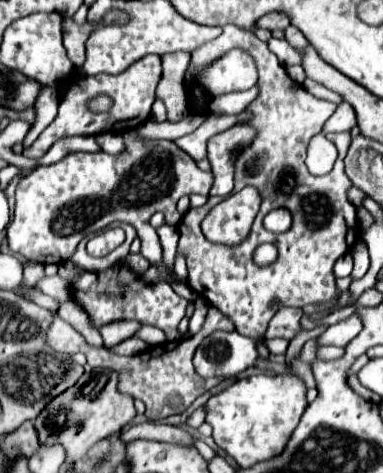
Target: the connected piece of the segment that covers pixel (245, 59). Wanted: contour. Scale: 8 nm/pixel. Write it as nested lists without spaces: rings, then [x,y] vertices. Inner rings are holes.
[[[233,48],[203,69],[199,82],[212,97],[247,90],[257,83],[257,66],[251,54]]]

